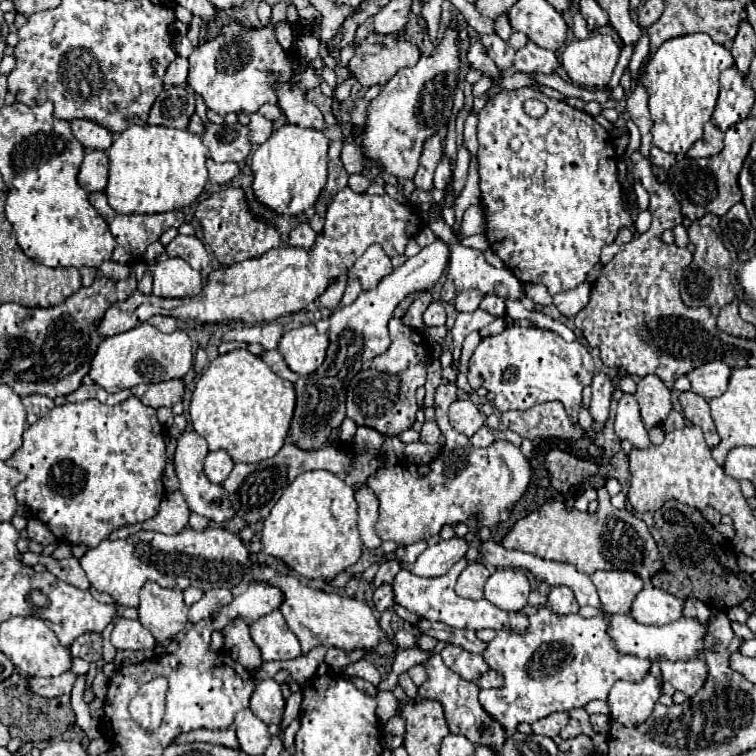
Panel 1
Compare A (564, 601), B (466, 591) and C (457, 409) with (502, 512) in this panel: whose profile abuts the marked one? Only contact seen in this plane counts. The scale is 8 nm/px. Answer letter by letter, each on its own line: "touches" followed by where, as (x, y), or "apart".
A: apart
B: apart
C: touches (451, 424)

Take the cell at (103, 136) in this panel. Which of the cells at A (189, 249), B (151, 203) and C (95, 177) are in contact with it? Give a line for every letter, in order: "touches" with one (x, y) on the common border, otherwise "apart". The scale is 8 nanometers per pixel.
A: apart
B: touches (111, 143)
C: touches (96, 149)

